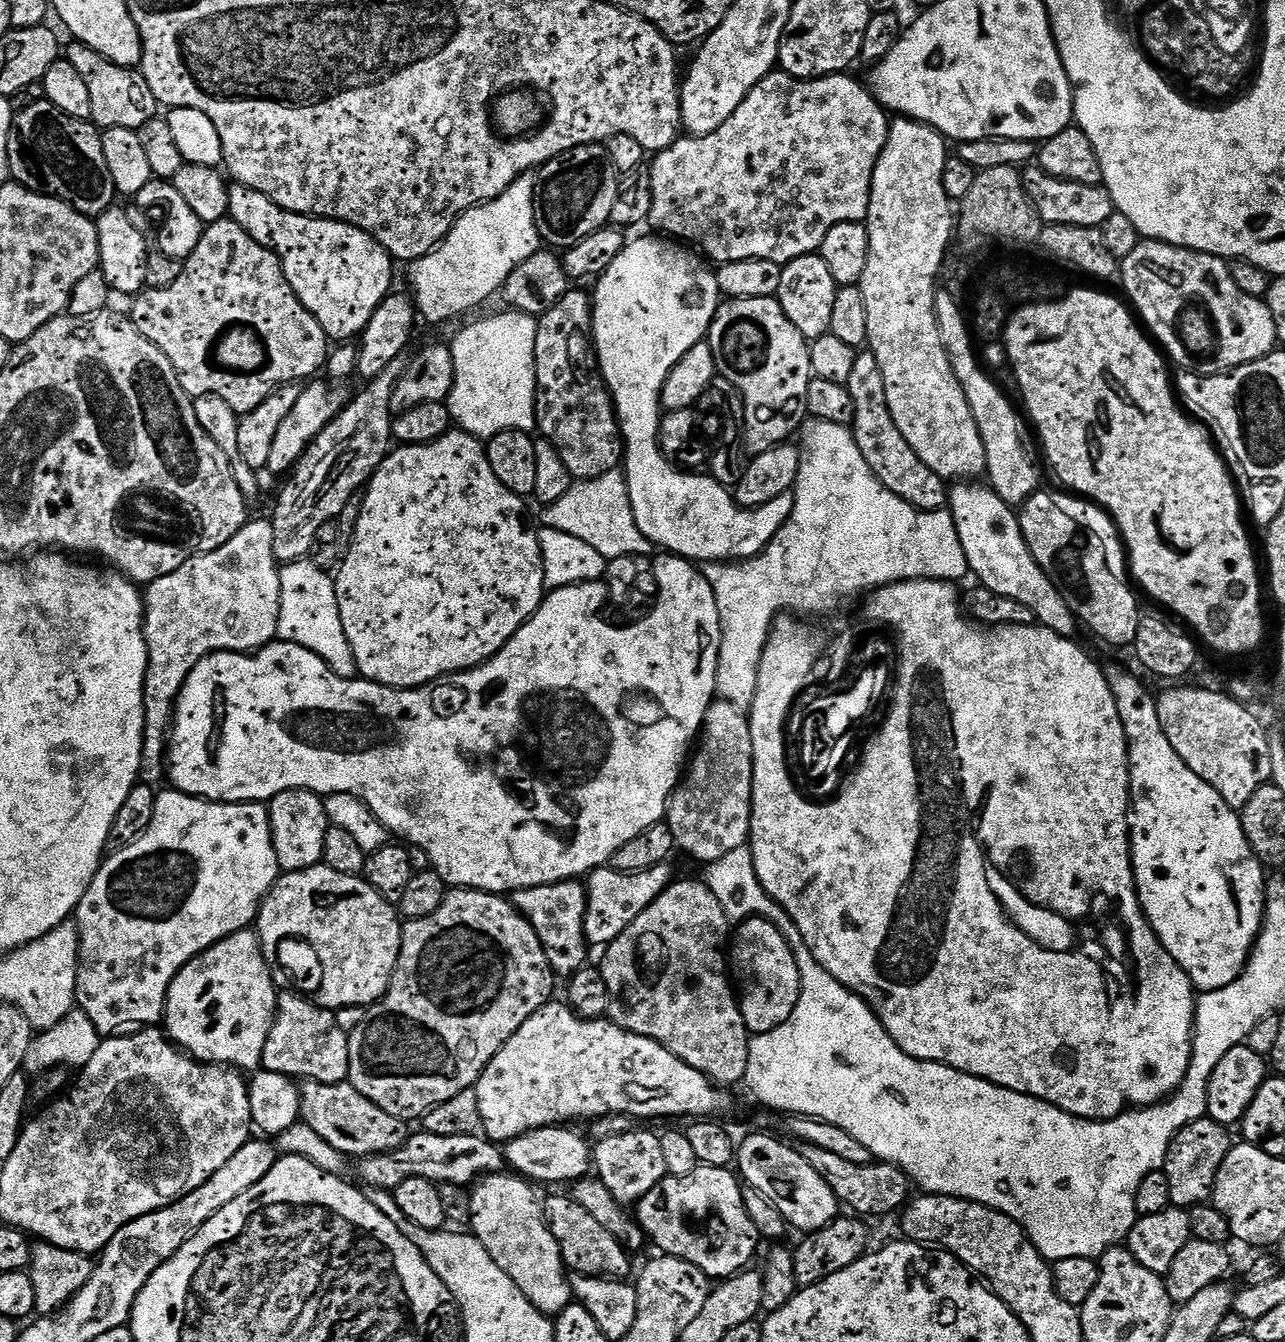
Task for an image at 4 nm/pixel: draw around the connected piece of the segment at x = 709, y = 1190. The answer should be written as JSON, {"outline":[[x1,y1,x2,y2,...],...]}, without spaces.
{"outline":[[698,1167,694,1174,685,1176,664,1177,650,1194,640,1199,635,1205,634,1219,643,1235,648,1236,660,1247,665,1256,677,1256,702,1270,713,1281,727,1280,738,1272,743,1272,756,1256,756,1247,762,1244,758,1230,754,1230,754,1222,750,1222,750,1214,746,1214,746,1206,742,1202,742,1184,735,1171,727,1168]]}

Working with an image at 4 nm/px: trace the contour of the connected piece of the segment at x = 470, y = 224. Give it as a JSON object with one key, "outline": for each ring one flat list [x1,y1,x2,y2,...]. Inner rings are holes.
{"outline":[[521,174,498,198,462,213,456,219,456,225,450,230,450,234,433,252,423,256,421,260,411,261,410,292,423,319,425,316,430,323,440,324,443,320,452,320,455,316,478,307,483,300,488,300,491,296,495,297,499,293,500,287,507,282,512,271,522,266,526,258,541,251,542,241,534,222,534,202,532,201,535,187,535,175]]}

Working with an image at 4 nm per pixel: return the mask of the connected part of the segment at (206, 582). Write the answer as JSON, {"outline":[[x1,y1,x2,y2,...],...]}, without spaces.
{"outline":[[256,518,249,519,242,530,238,530,238,534,234,534,234,538,230,538,230,542,226,542,222,546,218,546,218,550,213,552,200,552,196,554,196,557,185,559,182,566,178,566,178,570,174,570,174,574,166,574,166,578,158,578,154,583,147,585,146,588,146,603,144,605,144,637,146,638,146,650,148,651,148,673,146,674,146,682,144,683,144,741,142,742,142,762,140,763,140,780,145,784,153,786,159,785,159,780,162,781,166,776,166,753,168,751,168,745,170,743,170,733,172,731,172,717,176,711,176,700,180,697,180,691,182,686,186,682,186,678,190,674,190,670,194,670,194,666,198,666,198,662,202,658,206,658,210,654,215,652,247,652,249,654,256,651,257,648,264,648,267,644,273,643,277,639,276,631,278,630,278,622,280,621,280,568,278,567,278,561,274,554,274,530,272,529,271,519,264,518,264,520,256,520]]}

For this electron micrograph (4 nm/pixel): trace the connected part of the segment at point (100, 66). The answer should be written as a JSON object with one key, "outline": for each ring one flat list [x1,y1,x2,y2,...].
{"outline":[[72,42,69,48,67,45,66,58,86,82,86,90,90,93,91,123,97,128,121,128,135,132,157,116,158,105,154,90,150,90,146,78,136,68,118,66,90,46,79,42]]}

